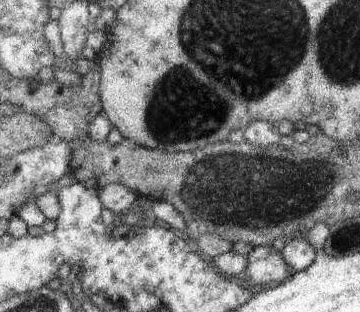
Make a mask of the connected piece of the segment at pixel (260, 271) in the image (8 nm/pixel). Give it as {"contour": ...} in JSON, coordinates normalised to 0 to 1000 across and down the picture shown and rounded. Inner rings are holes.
{"contour":[[[756,782],[703,795],[686,817],[678,878],[686,910],[703,929],[753,920],[789,904],[806,881],[806,856]]]}

